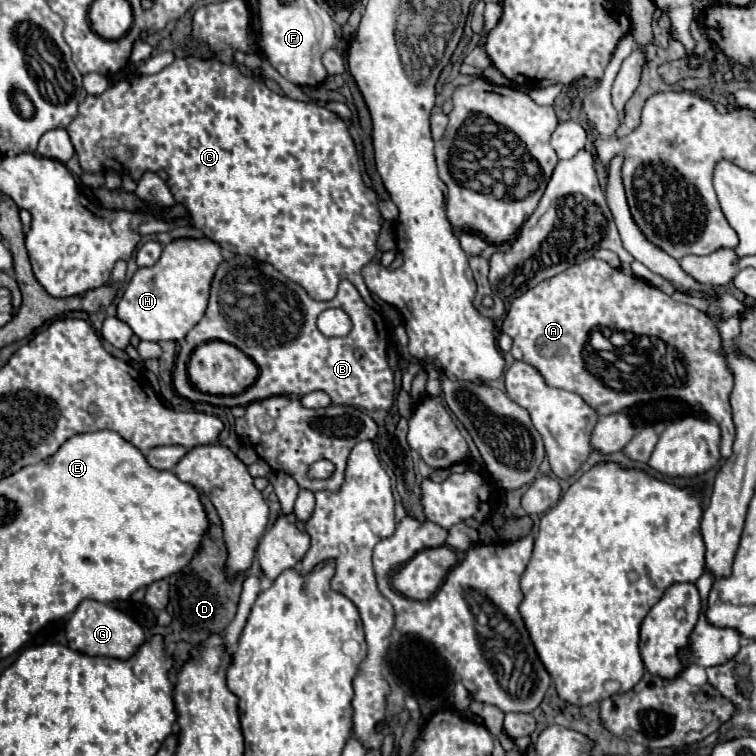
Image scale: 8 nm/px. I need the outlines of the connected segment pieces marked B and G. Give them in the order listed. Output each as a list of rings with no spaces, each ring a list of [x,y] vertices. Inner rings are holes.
[[[233,256],[229,260],[223,260],[215,272],[213,284],[211,284],[211,298],[209,298],[209,308],[205,316],[201,318],[199,324],[191,328],[191,332],[179,342],[181,350],[177,354],[175,370],[173,370],[173,386],[175,392],[183,398],[189,398],[193,402],[207,402],[213,406],[247,406],[255,400],[263,400],[269,396],[279,396],[279,394],[295,394],[295,396],[305,396],[315,390],[323,390],[331,396],[333,404],[345,404],[345,406],[357,406],[365,410],[389,410],[393,404],[395,396],[395,384],[393,384],[393,374],[387,366],[387,346],[389,336],[386,333],[386,323],[382,316],[367,306],[363,298],[359,296],[357,288],[349,282],[343,280],[339,284],[339,292],[333,300],[329,302],[317,302],[299,288],[293,280],[287,280],[279,270],[275,270],[271,264],[259,262],[251,256]],[[325,308],[343,308],[347,316],[355,322],[355,328],[341,338],[327,338],[319,332],[317,328],[317,316]],[[209,340],[223,340],[239,350],[243,350],[247,356],[253,358],[253,362],[259,366],[259,376],[249,386],[245,392],[235,394],[235,396],[203,396],[203,392],[197,392],[193,384],[187,378],[187,360],[191,352]]]
[[[83,600],[77,606],[77,610],[69,616],[65,632],[67,632],[71,650],[87,656],[105,656],[105,658],[117,658],[117,660],[129,660],[145,642],[145,632],[135,620],[119,612],[117,608],[101,604],[97,600]]]

